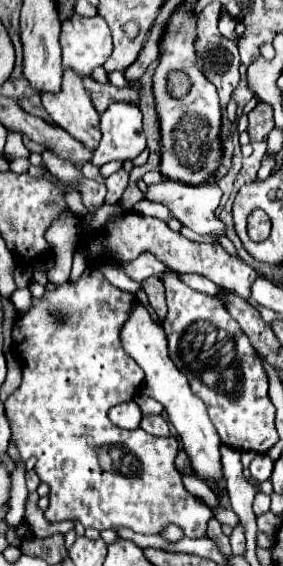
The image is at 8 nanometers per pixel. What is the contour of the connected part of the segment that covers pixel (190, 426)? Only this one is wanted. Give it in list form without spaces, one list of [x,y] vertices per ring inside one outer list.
[[[137,298],[131,302],[131,312],[127,322],[123,324],[121,330],[121,342],[125,352],[143,368],[145,372],[145,382],[141,386],[141,392],[155,398],[157,402],[161,402],[165,406],[167,418],[169,422],[175,426],[175,430],[181,436],[183,442],[183,452],[189,458],[189,464],[195,472],[197,478],[205,480],[205,482],[213,482],[213,494],[217,494],[217,498],[225,498],[227,490],[221,484],[223,480],[223,468],[221,468],[221,454],[219,454],[219,434],[215,430],[215,426],[211,424],[209,416],[207,416],[207,408],[205,404],[191,392],[187,378],[179,372],[179,368],[173,364],[173,360],[169,358],[167,352],[167,336],[163,334],[161,324],[149,314],[149,310],[145,308],[143,302],[139,302]]]

